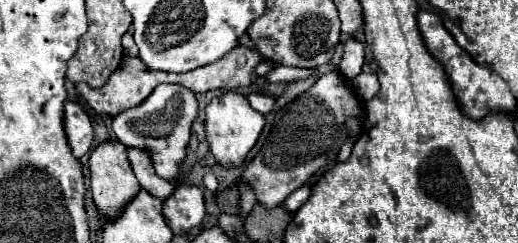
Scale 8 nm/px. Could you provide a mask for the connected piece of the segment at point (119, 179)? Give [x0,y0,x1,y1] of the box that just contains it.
[89,141,141,221]

